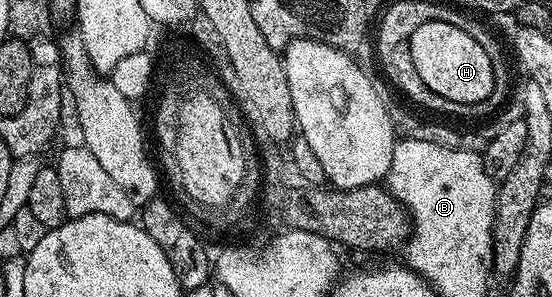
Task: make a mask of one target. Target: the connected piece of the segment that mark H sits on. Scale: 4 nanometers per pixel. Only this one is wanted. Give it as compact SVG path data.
M429 21L419 26L409 39L410 60L425 86L449 101L479 103L489 99L494 88L493 66L485 49L469 34L449 22Z

